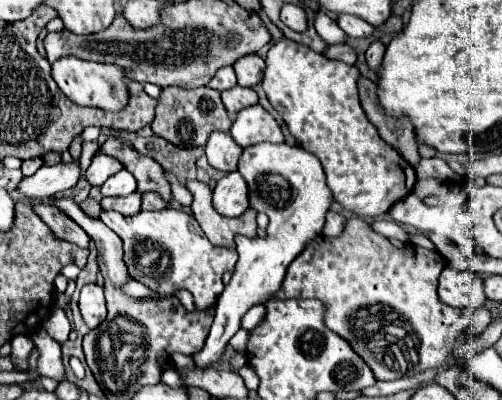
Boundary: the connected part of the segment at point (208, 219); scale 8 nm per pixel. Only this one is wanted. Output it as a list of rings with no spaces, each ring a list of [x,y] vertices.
[[[187,181],[187,189],[193,193],[193,215],[201,225],[203,233],[215,247],[235,249],[235,237],[257,237],[257,211],[247,209],[241,217],[225,217],[219,215],[211,203],[211,189],[201,181]]]

